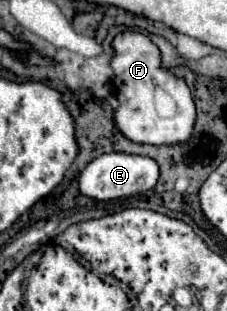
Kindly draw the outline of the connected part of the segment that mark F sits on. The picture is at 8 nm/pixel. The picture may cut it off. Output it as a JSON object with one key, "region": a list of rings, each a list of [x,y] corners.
{"region":[[[126,31],[120,33],[114,39],[114,57],[112,57],[112,69],[116,73],[114,77],[114,101],[118,103],[114,111],[114,121],[118,129],[134,143],[148,143],[148,145],[178,145],[178,143],[188,143],[194,131],[196,123],[196,107],[190,95],[188,85],[184,79],[178,79],[172,75],[172,71],[166,71],[160,67],[160,51],[158,47],[142,33],[136,31]]]}

